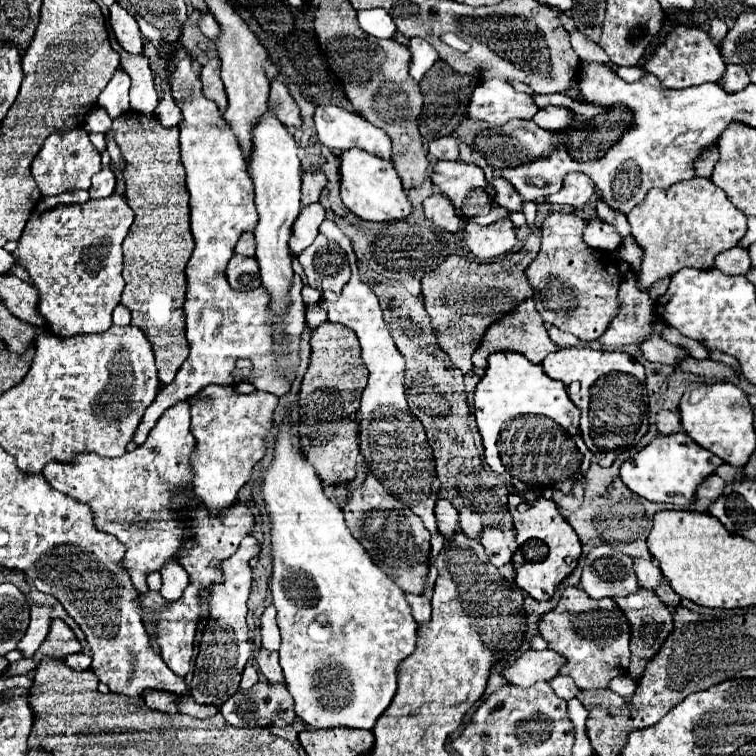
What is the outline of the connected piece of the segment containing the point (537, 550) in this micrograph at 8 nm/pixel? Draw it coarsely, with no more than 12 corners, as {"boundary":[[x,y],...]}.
{"boundary":[[509,495],[515,583],[549,601],[581,557],[557,505]]}

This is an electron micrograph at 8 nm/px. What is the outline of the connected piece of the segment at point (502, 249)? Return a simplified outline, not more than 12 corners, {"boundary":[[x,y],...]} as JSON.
{"boundary":[[511,219],[487,227],[467,223],[463,235],[481,261],[517,243]]}

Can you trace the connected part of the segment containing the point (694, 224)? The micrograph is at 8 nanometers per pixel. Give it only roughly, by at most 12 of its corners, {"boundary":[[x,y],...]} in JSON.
{"boundary":[[707,177],[651,189],[627,215],[639,287],[713,269],[747,217]]}

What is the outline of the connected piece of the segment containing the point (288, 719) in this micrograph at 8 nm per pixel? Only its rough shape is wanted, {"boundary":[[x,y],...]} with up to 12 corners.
{"boundary":[[259,681],[221,705],[233,727],[285,729],[297,717],[283,683]]}

